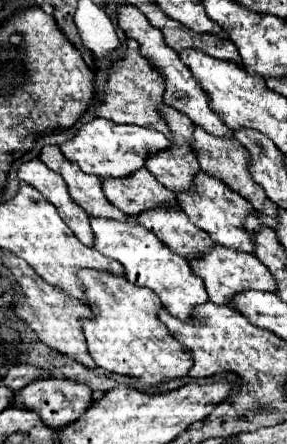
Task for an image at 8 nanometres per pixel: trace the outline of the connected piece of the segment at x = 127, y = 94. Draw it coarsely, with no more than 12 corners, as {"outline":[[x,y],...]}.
{"outline":[[129,39],[97,117],[173,135],[159,113],[165,83]]}

